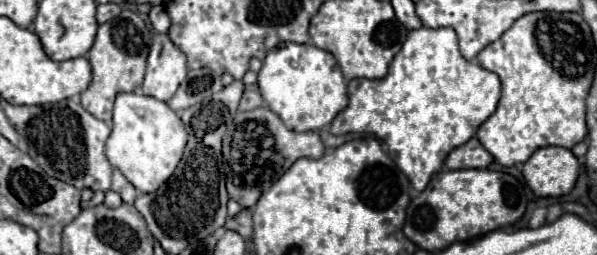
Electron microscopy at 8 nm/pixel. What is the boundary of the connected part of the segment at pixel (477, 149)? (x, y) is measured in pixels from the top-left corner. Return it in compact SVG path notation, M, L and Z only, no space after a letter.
M476 137L452 151L446 159L446 169L486 169L492 163L492 155L480 145Z

